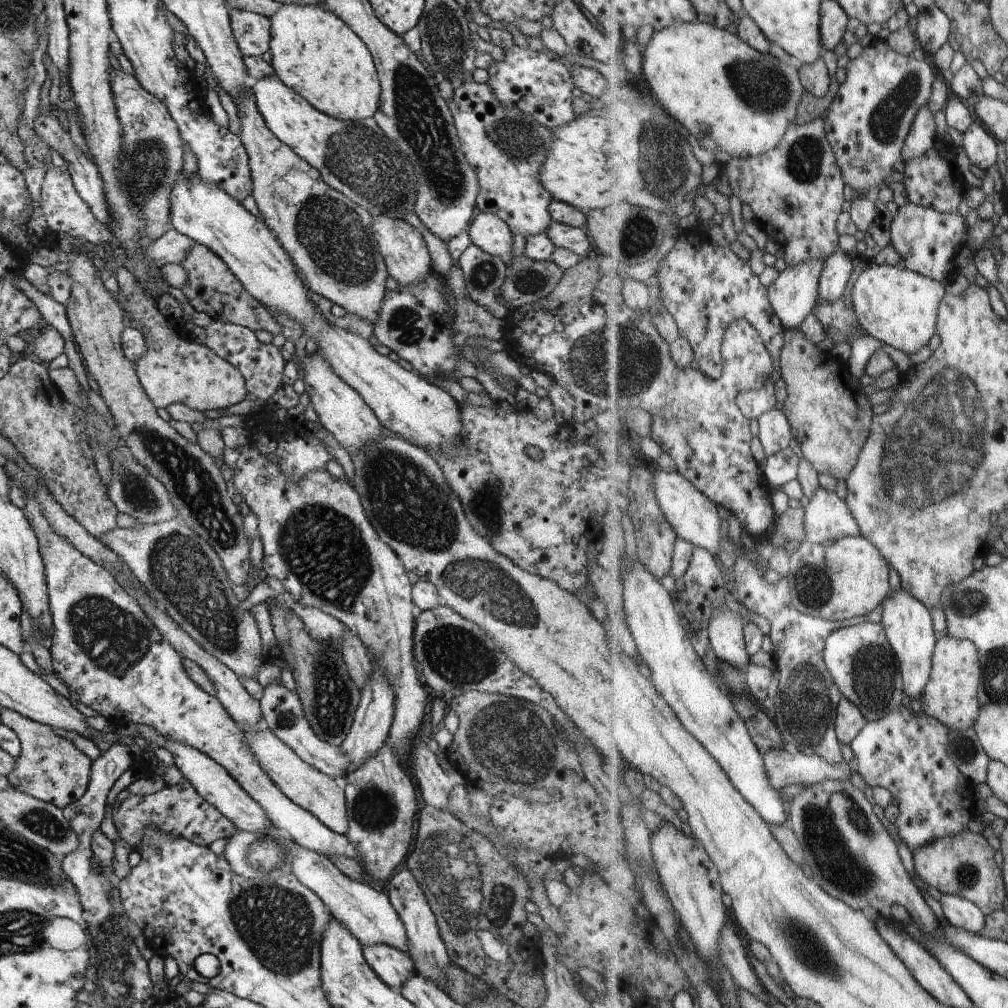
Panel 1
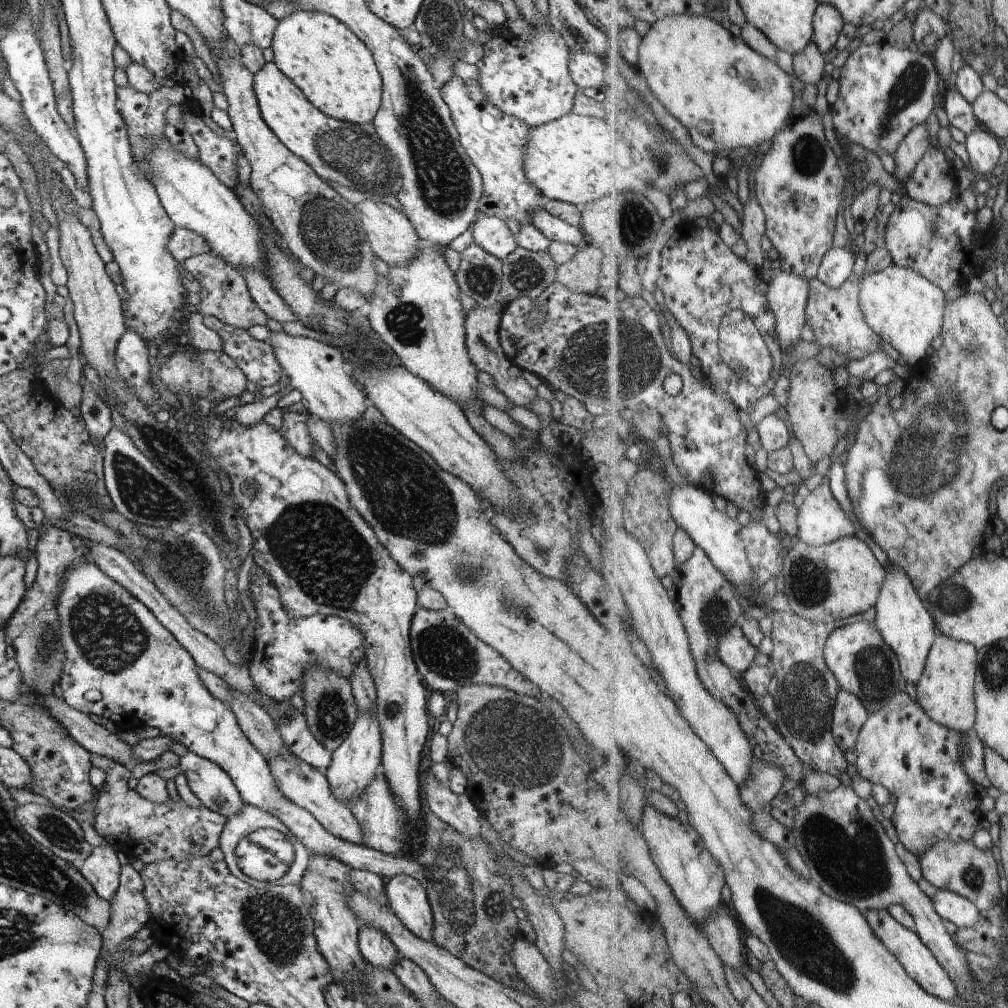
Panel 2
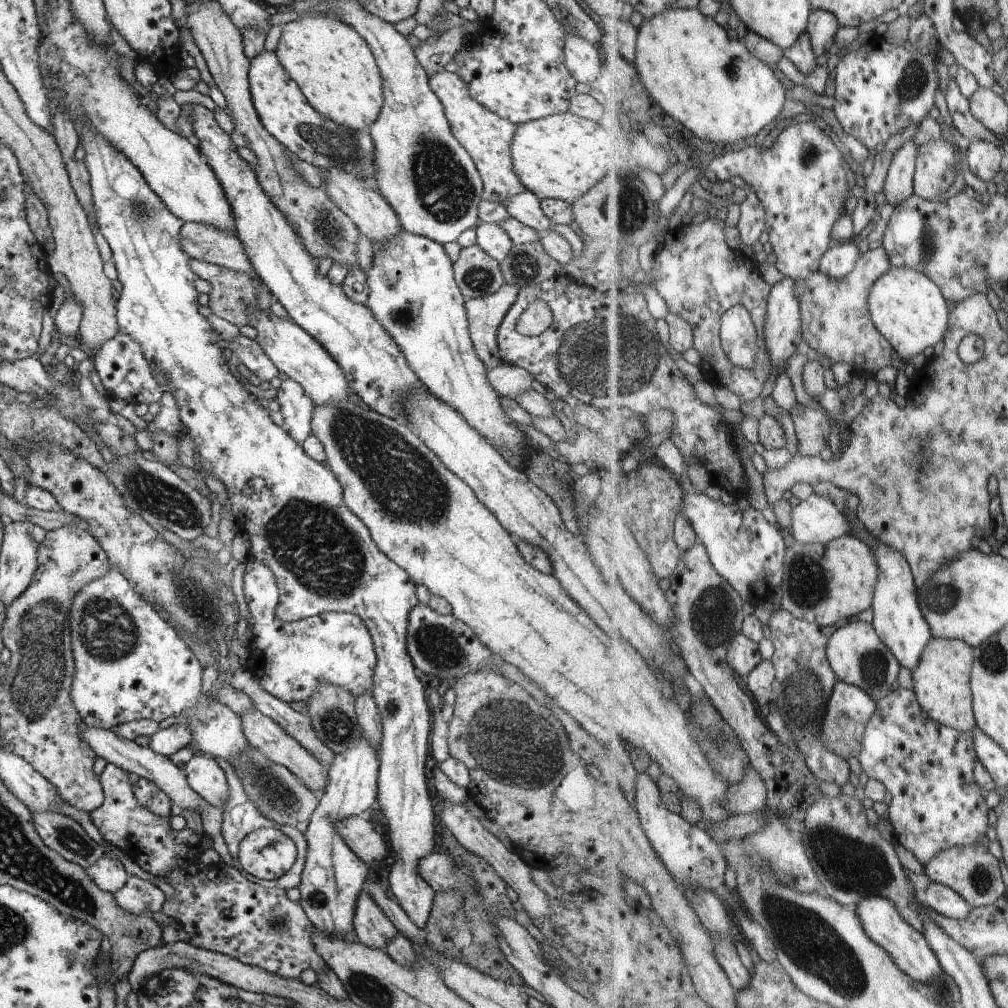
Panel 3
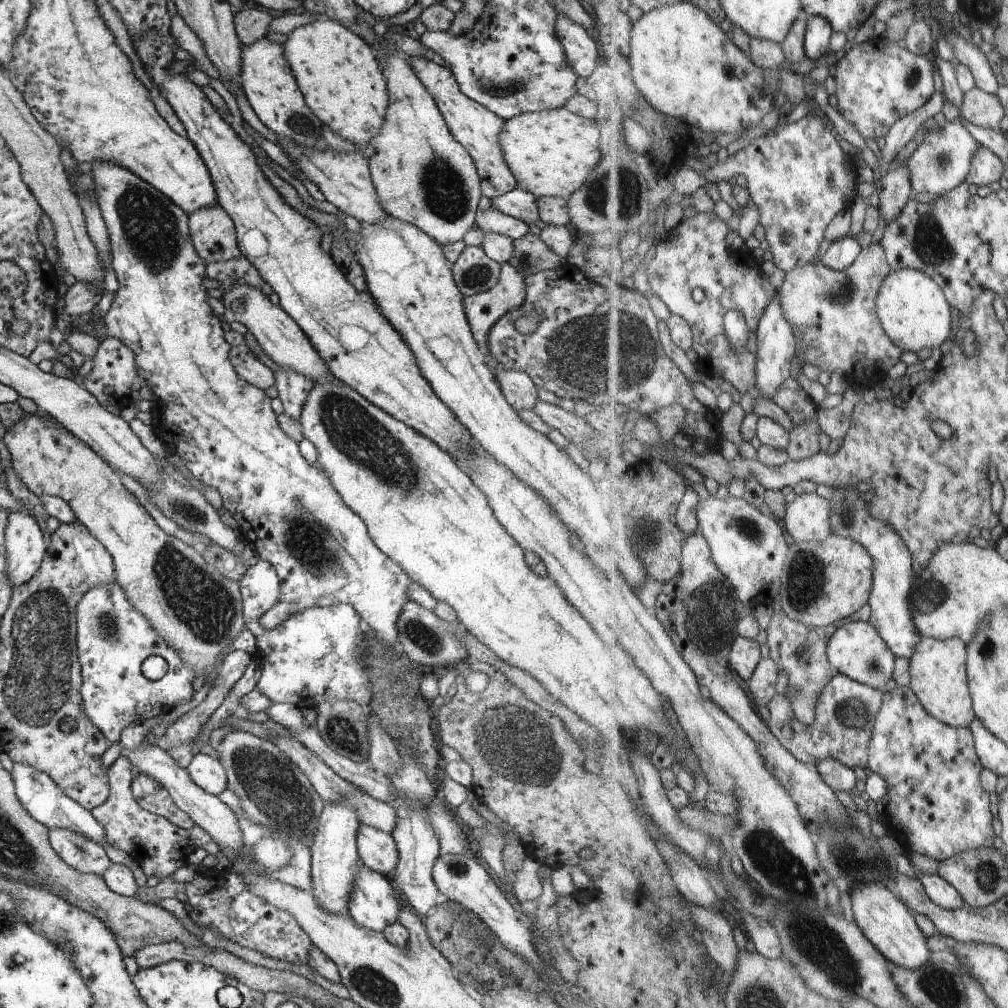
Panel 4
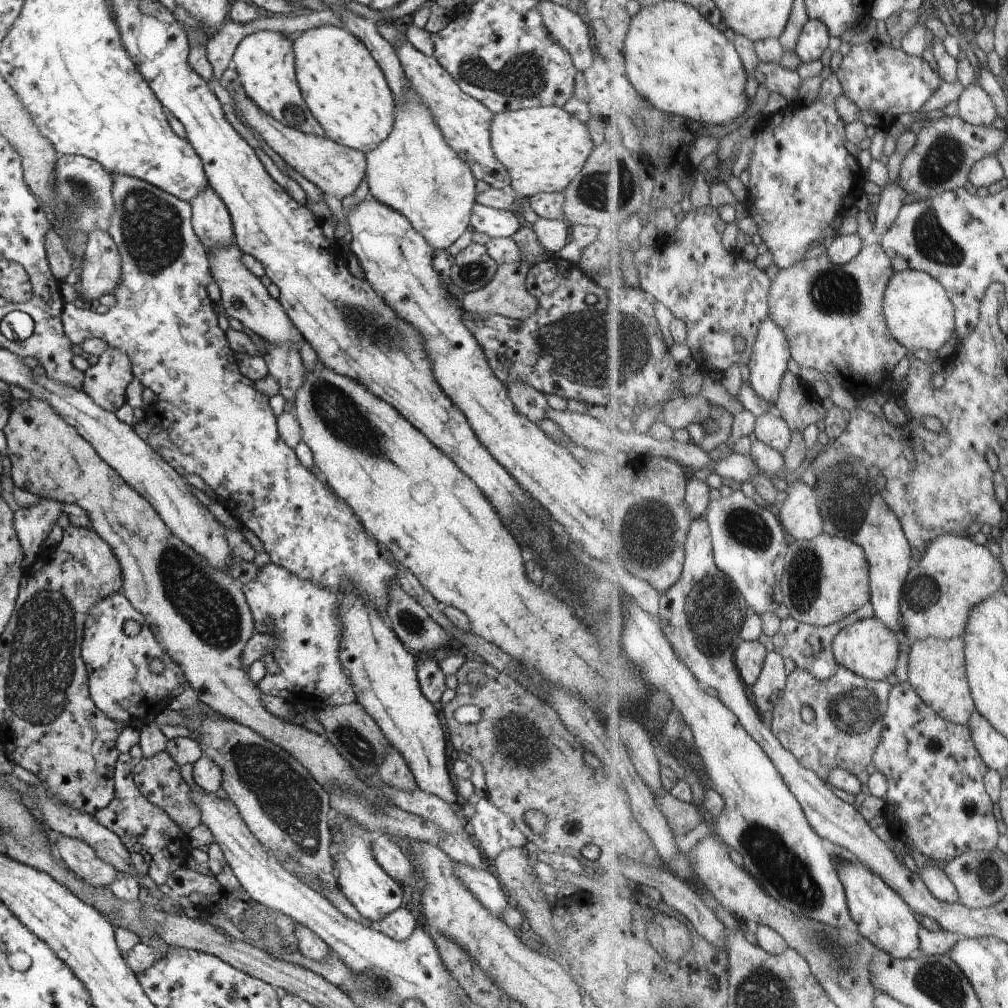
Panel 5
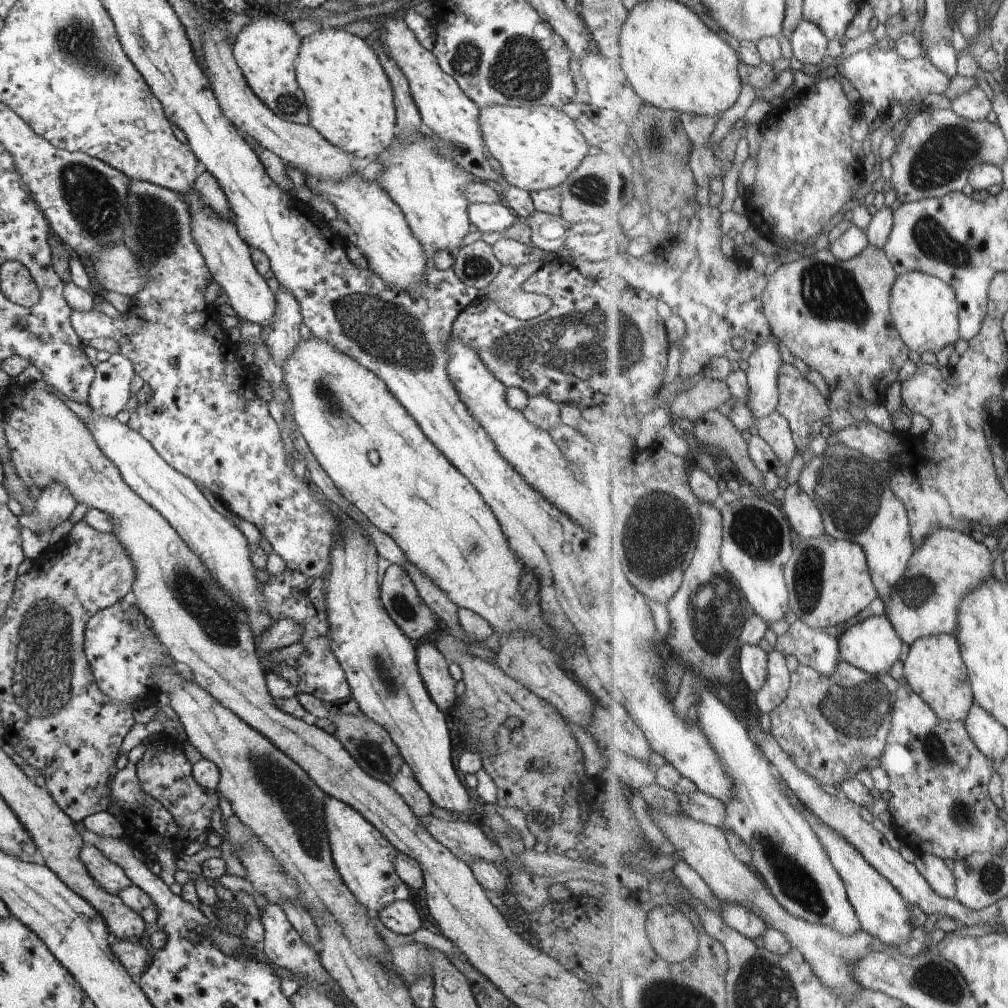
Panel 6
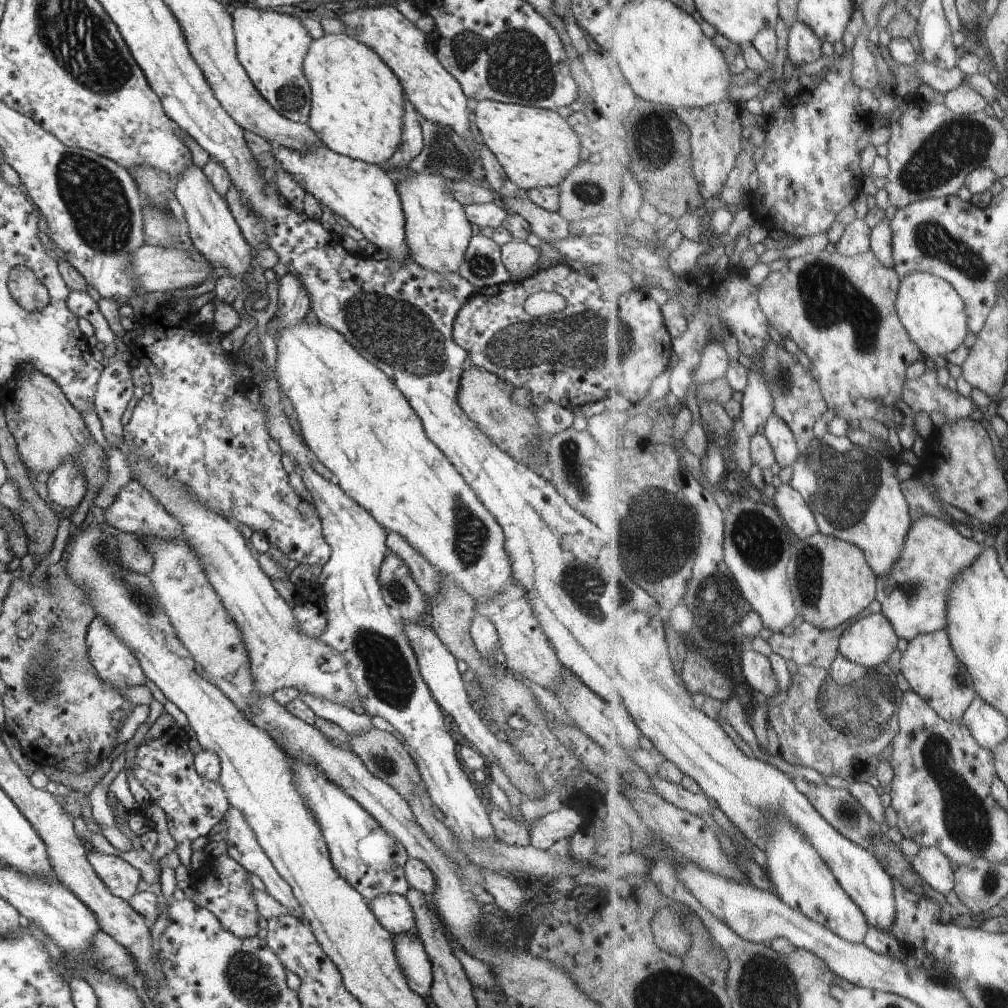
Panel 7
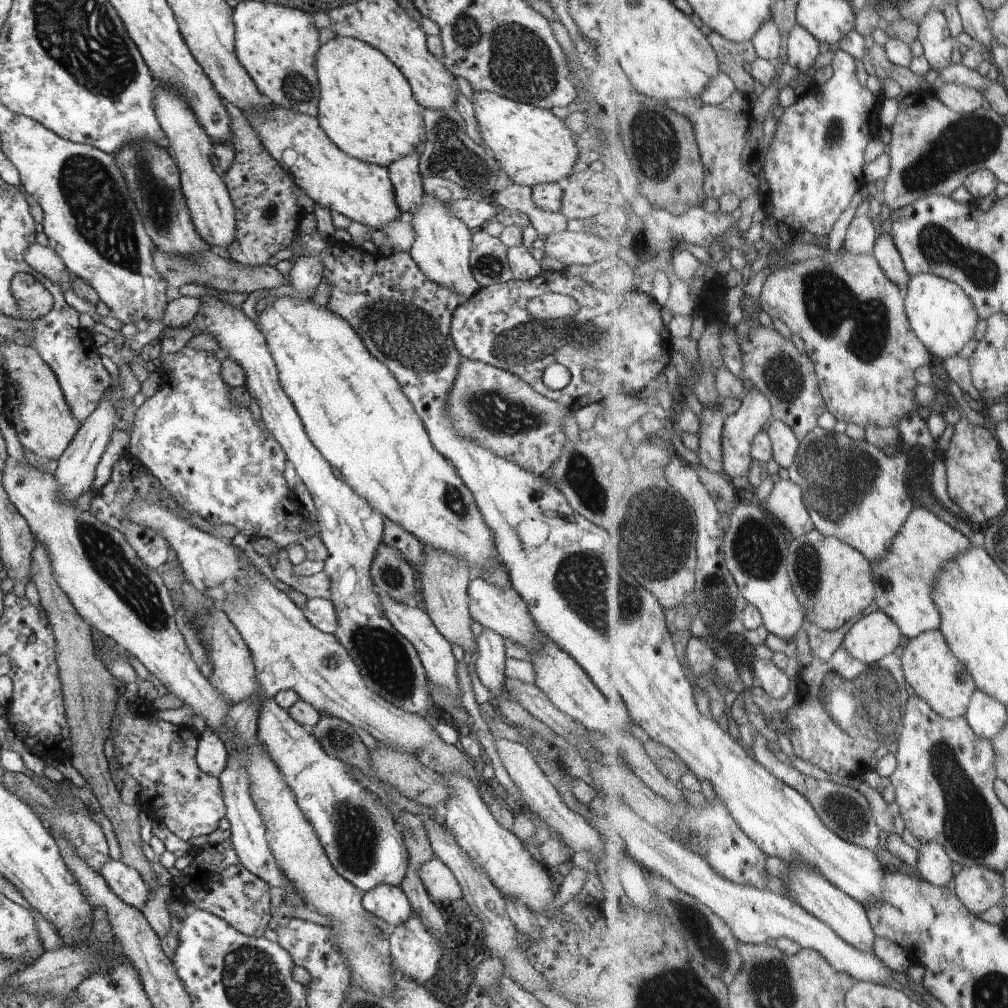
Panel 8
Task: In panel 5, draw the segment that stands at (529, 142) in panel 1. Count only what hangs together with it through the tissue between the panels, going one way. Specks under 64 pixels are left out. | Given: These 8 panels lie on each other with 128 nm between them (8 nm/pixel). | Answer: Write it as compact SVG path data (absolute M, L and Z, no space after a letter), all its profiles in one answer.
M408 40L398 42L394 48L409 84L418 92L424 104L429 107L446 143L462 161L468 164L476 181L482 180L494 189L510 188L510 174L495 158L491 148L490 124L493 120L493 113L478 100L462 92L454 78L436 61L435 57L426 57Z

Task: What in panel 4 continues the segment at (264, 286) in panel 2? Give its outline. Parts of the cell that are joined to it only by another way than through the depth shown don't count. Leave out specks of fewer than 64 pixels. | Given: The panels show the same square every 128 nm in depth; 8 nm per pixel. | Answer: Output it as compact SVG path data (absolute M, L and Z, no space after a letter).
M218 204L213 208L202 208L189 216L189 236L197 256L206 264L230 261L243 256L238 249L235 225Z

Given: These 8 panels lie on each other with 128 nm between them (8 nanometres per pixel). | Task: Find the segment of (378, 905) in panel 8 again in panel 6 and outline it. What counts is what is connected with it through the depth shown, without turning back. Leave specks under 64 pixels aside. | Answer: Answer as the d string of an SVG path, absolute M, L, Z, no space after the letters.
M408 900L390 904L379 913L379 917L388 930L400 936L414 934L422 927L418 912Z

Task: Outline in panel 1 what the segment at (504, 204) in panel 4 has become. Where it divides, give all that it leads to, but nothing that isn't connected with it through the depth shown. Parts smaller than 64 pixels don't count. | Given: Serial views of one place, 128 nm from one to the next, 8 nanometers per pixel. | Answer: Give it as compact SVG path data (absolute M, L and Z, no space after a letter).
M552 220L545 233L556 247L568 248L580 257L589 256L594 252L585 228L572 227Z

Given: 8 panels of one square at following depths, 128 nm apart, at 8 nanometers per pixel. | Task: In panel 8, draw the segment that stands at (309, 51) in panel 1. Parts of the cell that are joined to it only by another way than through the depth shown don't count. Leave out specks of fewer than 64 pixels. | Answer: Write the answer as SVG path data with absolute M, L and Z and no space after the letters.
M336 36L318 48L314 69L319 83L316 116L319 128L341 152L351 158L387 168L392 162L416 151L416 148L421 149L425 127L418 114L420 106L412 95L410 84L382 52L366 42Z

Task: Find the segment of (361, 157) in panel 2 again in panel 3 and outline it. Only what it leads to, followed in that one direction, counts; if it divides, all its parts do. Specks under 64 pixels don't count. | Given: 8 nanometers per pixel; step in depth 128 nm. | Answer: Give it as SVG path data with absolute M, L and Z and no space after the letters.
M262 52L250 61L249 82L252 101L264 129L298 159L319 169L339 169L359 177L374 188L375 145L368 131L358 131L335 124L322 117L303 96L300 88L278 63L275 52Z

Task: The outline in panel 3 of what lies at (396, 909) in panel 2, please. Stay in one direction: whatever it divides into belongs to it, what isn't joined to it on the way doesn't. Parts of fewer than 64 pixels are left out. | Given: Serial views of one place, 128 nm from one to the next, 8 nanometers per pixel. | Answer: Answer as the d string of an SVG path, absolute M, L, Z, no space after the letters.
M84 123L80 132L85 156L83 164L89 173L89 184L91 187L91 198L93 201L93 210L95 220L100 227L102 237L107 241L109 250L111 251L111 258L113 259L116 271L117 280L122 284L122 291L120 292L120 299L117 301L117 322L119 325L119 333L130 336L138 342L142 348L146 361L150 364L156 363L158 368L161 368L166 373L169 385L166 385L168 392L176 399L180 407L180 419L182 424L188 428L187 434L192 437L195 449L195 460L197 462L197 470L203 474L210 474L219 478L224 486L226 486L227 495L231 508L236 514L235 519L241 529L241 533L250 536L250 559L264 564L274 574L277 581L277 588L279 591L279 604L276 608L276 615L282 621L298 621L301 619L308 619L309 617L321 614L322 612L337 612L349 611L354 612L366 624L369 634L373 639L375 645L375 654L377 657L377 664L375 674L373 677L373 698L379 710L379 716L382 723L382 737L381 746L379 748L379 776L377 779L377 810L382 812L388 822L388 830L390 831L390 842L392 843L392 850L394 850L395 858L392 864L387 868L387 883L392 888L392 894L397 900L397 904L402 908L402 911L410 918L410 921L420 930L425 929L425 925L429 920L433 899L436 892L419 876L415 870L419 861L434 852L434 837L435 837L435 814L432 806L430 794L428 794L428 786L426 784L426 760L428 758L428 740L430 737L430 711L432 706L430 700L426 699L426 694L422 682L419 680L415 665L407 650L407 629L410 612L419 605L418 598L416 597L417 586L410 579L410 576L402 569L399 568L388 556L385 556L378 548L375 541L371 538L368 528L346 507L343 498L343 491L338 480L329 468L320 462L315 462L305 451L301 449L301 445L297 444L284 430L284 427L278 427L270 419L268 408L263 408L258 404L257 399L248 392L244 386L243 380L238 376L233 366L226 360L223 352L217 342L221 340L220 336L212 329L211 319L206 318L200 314L198 308L199 293L194 287L194 282L198 279L194 272L190 269L190 258L180 249L179 235L184 222L176 219L169 211L168 208L158 199L158 196L148 187L146 180L142 177L140 170L130 162L130 160L117 148L108 141L99 131L91 127L88 123Z

